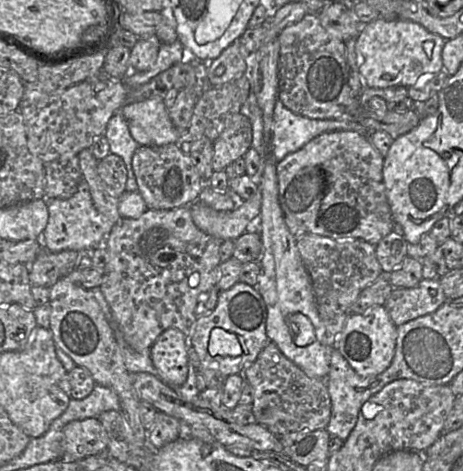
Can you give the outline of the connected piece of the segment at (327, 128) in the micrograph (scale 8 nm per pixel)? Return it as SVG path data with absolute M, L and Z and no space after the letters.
M278 98L273 113L273 135L270 152L275 161L297 151L316 136L336 130L371 133L355 117L313 119L292 112Z

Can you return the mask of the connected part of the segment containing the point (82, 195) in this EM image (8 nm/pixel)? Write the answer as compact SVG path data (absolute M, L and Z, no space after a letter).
M84 181L80 182L77 192L69 199L46 199L49 218L46 228L41 235L41 247L48 249L50 252L60 252L62 250L75 250L80 253L91 253L91 251L103 243L113 228L113 224L95 208L89 186Z

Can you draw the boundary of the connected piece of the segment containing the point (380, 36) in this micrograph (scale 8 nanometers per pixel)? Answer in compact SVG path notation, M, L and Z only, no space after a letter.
M379 18L362 24L356 37L358 70L367 87L410 87L425 83L443 67L442 50L446 40L429 32L419 23L409 20L386 20Z

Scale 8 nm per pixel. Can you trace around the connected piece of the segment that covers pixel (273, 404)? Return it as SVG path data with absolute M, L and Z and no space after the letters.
M268 341L242 375L253 390L251 406L256 423L265 427L282 423L289 432L326 429L331 416L331 399L326 379L313 379L306 375L274 342Z

